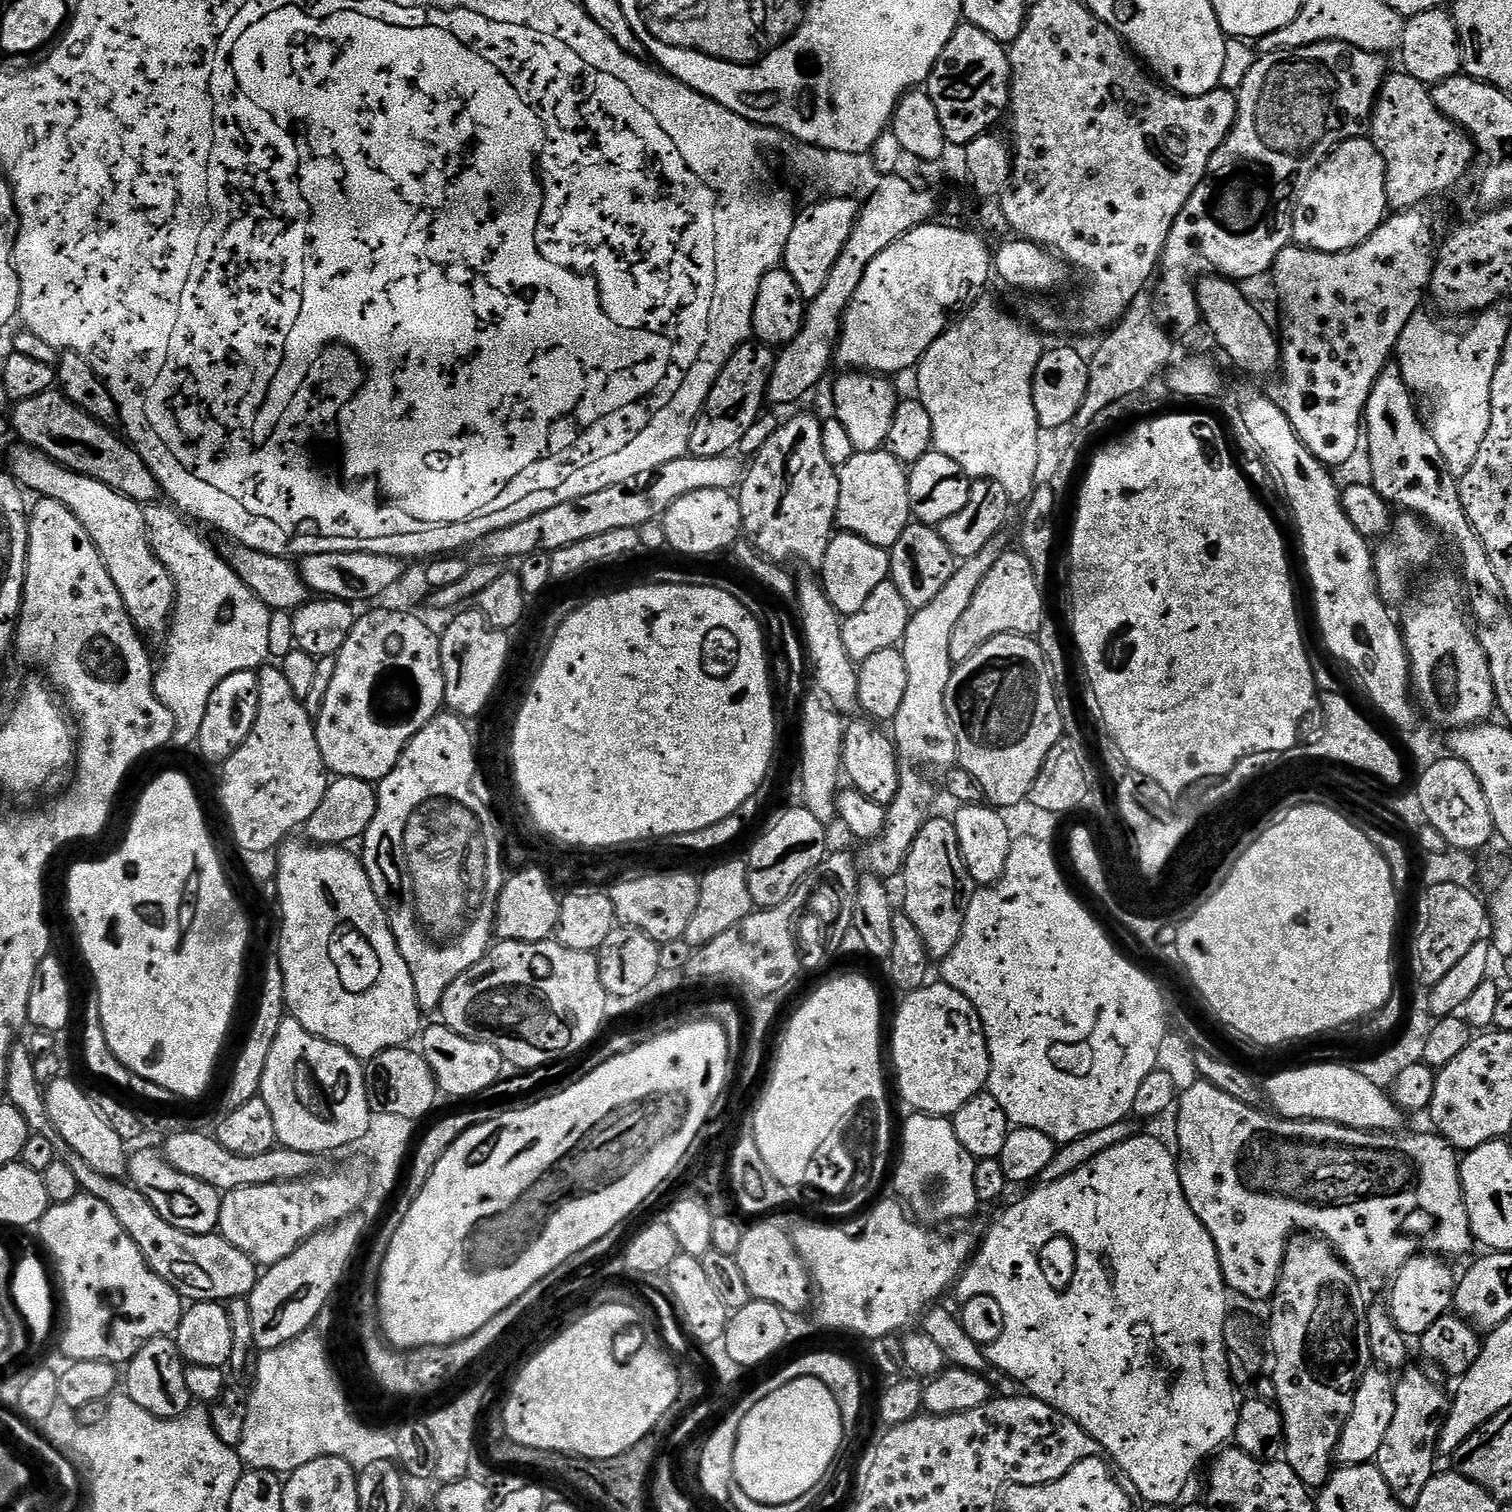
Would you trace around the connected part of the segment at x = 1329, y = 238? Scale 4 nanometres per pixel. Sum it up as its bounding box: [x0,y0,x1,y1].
[1290,138,1390,252]

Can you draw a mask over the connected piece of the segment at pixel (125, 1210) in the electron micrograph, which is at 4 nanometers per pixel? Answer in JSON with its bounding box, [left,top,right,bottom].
[7,1047,258,1302]

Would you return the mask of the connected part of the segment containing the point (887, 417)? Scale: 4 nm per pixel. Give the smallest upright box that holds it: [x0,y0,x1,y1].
[832,370,898,452]

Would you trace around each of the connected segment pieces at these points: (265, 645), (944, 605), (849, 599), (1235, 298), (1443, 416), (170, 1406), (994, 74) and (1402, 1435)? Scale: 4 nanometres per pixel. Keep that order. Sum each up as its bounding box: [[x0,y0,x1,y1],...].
[[144,510,274,747],[890,538,1006,770],[818,531,892,617],[1195,274,1281,376],[1395,306,1510,482],[122,1336,193,1420],[926,22,1012,146],[1375,1366,1450,1510]]

